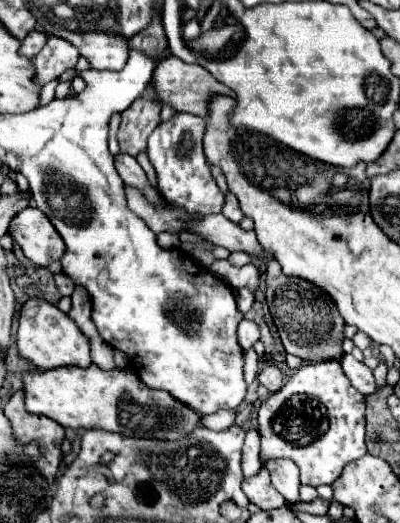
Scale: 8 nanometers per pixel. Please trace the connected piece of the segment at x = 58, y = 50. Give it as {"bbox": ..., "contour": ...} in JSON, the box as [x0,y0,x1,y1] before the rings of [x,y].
{"bbox":[32,36,78,86],"contour":[[[48,36],[46,46],[32,58],[32,66],[36,70],[34,82],[38,86],[48,84],[50,80],[56,80],[62,72],[76,66],[78,50],[70,42],[58,36]]]}

